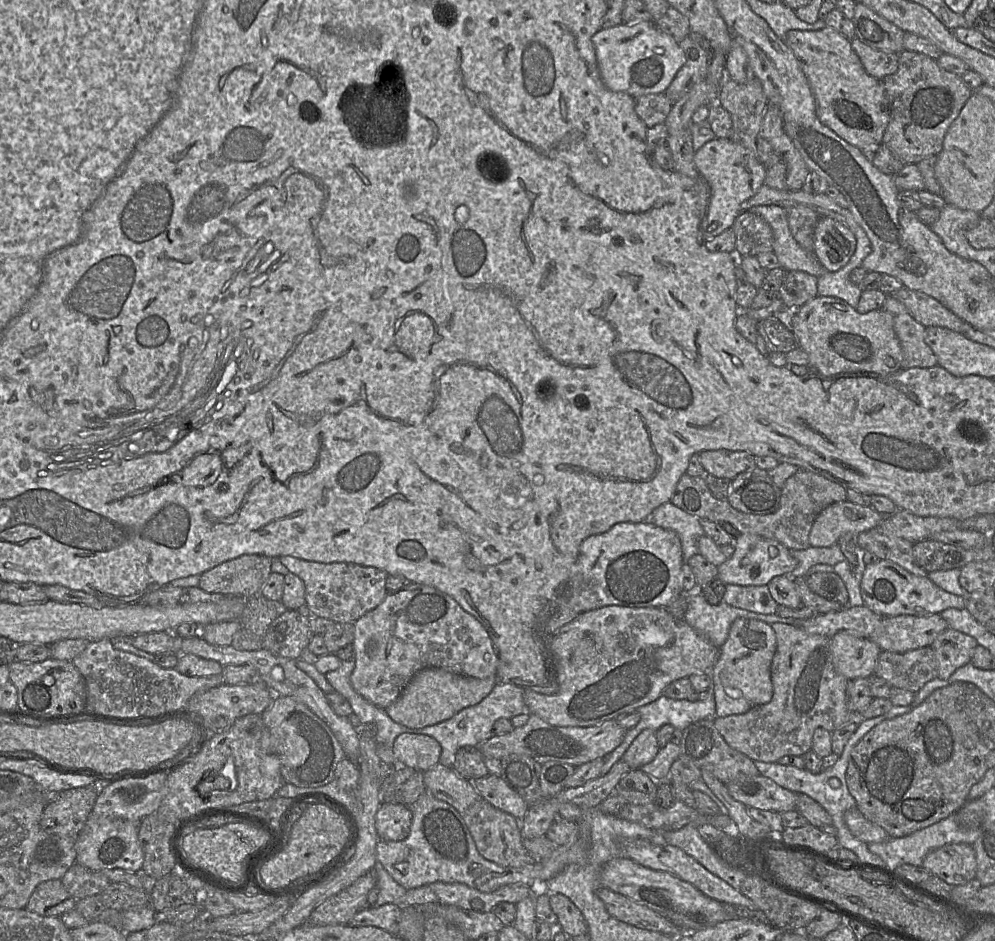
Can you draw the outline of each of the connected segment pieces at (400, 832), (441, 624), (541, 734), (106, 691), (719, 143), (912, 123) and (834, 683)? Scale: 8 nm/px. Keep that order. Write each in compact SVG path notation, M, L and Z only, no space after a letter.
M383 800L376 813L380 840L401 841L410 833L413 814L409 806Z
M410 583L405 589L397 592L388 592L384 600L376 608L370 610L354 622L354 640L352 644L355 650L355 668L351 674L351 684L361 696L383 709L386 709L400 696L407 683L419 670L427 667L443 668L456 674L478 679L496 676L497 673L498 655L485 627L473 615L466 612L450 595L428 585Z
M530 714L527 723L514 728L503 735L493 735L489 740L479 744L479 750L484 757L501 760L510 754L526 755L540 764L548 761L558 761L574 767L591 762L598 758L607 757L623 741L627 730L622 728L614 719L602 724L589 727L554 726L541 717Z
M110 638L90 642L72 663L85 680L85 710L113 719L152 718L176 712L196 694L224 684L219 674L189 677L175 668L162 668L146 658L114 648Z
M714 138L694 153L700 176L709 184L711 197L704 222L704 237L712 239L728 228L741 212L741 205L754 196L764 184L765 166L756 155L730 138Z
M903 50L899 53L898 70L883 79L888 99L889 122L882 144L905 165L917 164L938 155L945 135L973 94L962 76L941 68L937 61L925 54Z
M772 623L776 635L776 652L771 663L773 696L765 704L743 714L716 717L714 725L733 749L753 761L777 762L783 756L804 755L812 749L812 737L818 727L833 732L856 719L846 703L848 680L834 669L830 638L810 634L802 628Z

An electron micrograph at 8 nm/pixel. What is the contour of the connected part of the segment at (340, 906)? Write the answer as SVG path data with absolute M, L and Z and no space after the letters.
M374 869L359 877L339 893L317 906L305 923L312 925L343 925L363 907L368 893L377 885Z

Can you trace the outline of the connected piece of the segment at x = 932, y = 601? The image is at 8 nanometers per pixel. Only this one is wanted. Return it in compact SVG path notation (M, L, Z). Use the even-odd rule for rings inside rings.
M878 560L865 567L860 592L864 605L880 616L928 616L940 614L949 608L966 608L966 597L949 593L934 584L927 576L916 576L888 560Z

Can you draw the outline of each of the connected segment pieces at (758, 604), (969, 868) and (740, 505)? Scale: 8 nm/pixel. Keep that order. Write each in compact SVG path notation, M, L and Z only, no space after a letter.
M725 585L725 603L760 614L775 614L778 603L772 598L767 585Z
M946 844L930 851L922 867L952 886L962 885L976 878L976 853L970 844Z
M749 468L731 480L727 501L744 513L770 514L779 507L781 490L767 470Z

